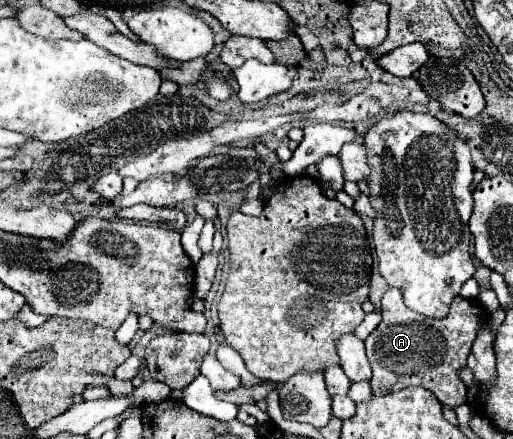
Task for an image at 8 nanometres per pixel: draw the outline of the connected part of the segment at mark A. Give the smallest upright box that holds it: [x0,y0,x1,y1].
[365,288,489,408]

